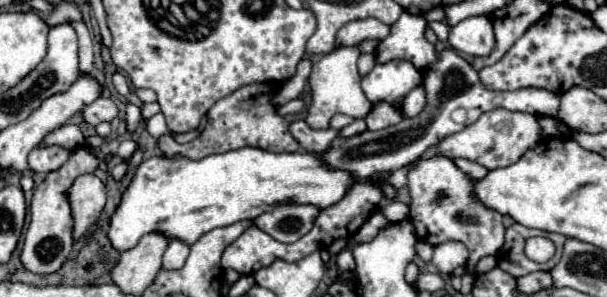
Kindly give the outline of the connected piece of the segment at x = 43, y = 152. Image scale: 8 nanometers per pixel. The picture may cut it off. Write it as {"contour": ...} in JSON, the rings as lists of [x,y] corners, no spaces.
{"contour":[[[51,145],[51,147],[37,147],[35,151],[31,151],[29,155],[29,167],[35,173],[49,173],[59,169],[67,159],[69,159],[69,151],[59,147],[59,145]]]}

